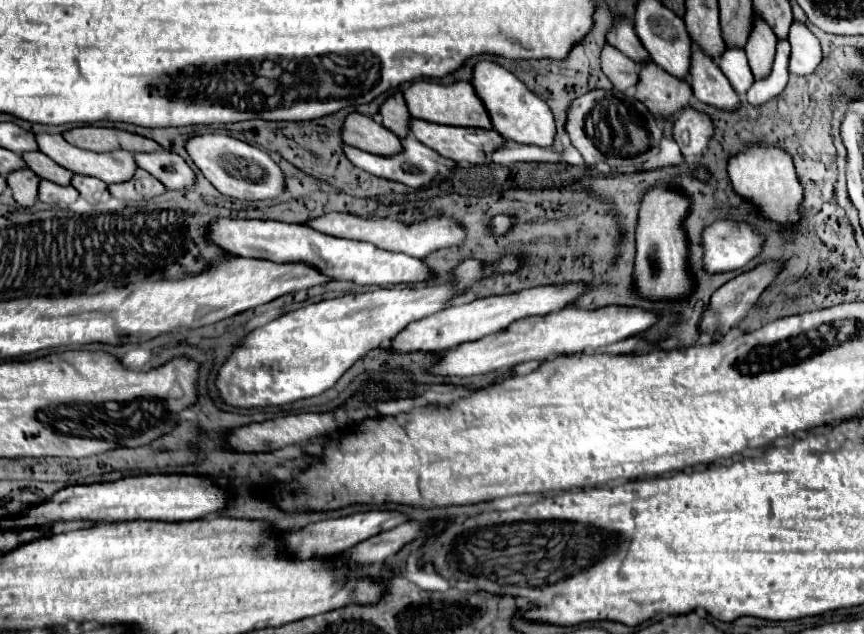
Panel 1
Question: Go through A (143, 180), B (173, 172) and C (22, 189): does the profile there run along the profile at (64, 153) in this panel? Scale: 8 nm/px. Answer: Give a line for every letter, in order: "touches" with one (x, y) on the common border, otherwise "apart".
A: touches (124, 180)
B: touches (134, 160)
C: apart

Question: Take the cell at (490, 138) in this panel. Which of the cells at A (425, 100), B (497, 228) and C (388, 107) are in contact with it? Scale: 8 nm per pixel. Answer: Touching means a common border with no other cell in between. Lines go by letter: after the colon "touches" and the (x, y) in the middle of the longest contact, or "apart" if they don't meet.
A: touches (451, 125)
B: apart
C: touches (409, 125)

